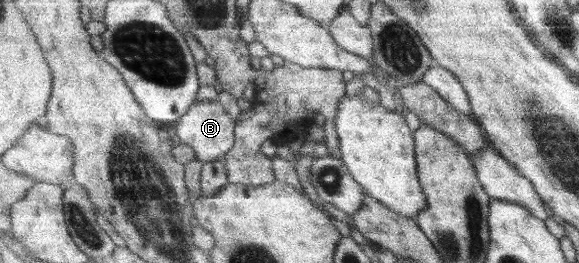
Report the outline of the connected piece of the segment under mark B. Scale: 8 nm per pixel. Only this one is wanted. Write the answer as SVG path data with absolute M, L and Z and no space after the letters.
M214 100L195 101L191 105L186 115L179 119L175 129L175 133L180 137L180 142L190 145L196 152L197 159L203 162L213 162L223 159L224 156L235 146L235 119L230 117L229 113L222 108L220 102Z

